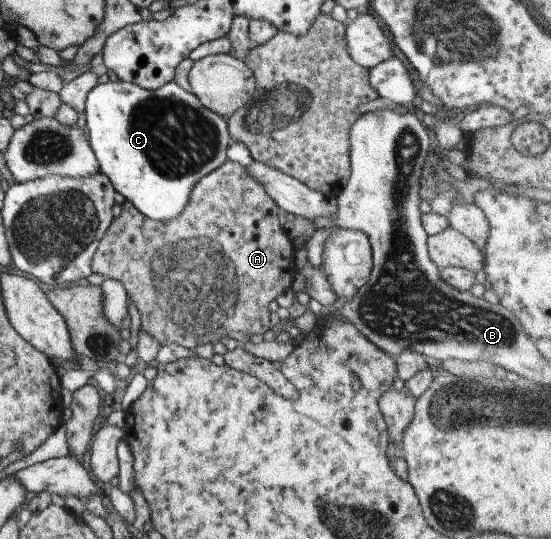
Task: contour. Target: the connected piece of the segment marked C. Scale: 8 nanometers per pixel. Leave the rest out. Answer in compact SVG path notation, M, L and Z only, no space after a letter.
M117 78L96 83L85 99L83 113L88 145L94 152L99 171L106 175L116 193L136 207L136 211L160 223L176 219L184 211L188 195L198 179L227 159L226 149L231 139L226 118L208 111L195 95L184 91L173 81L153 90Z

